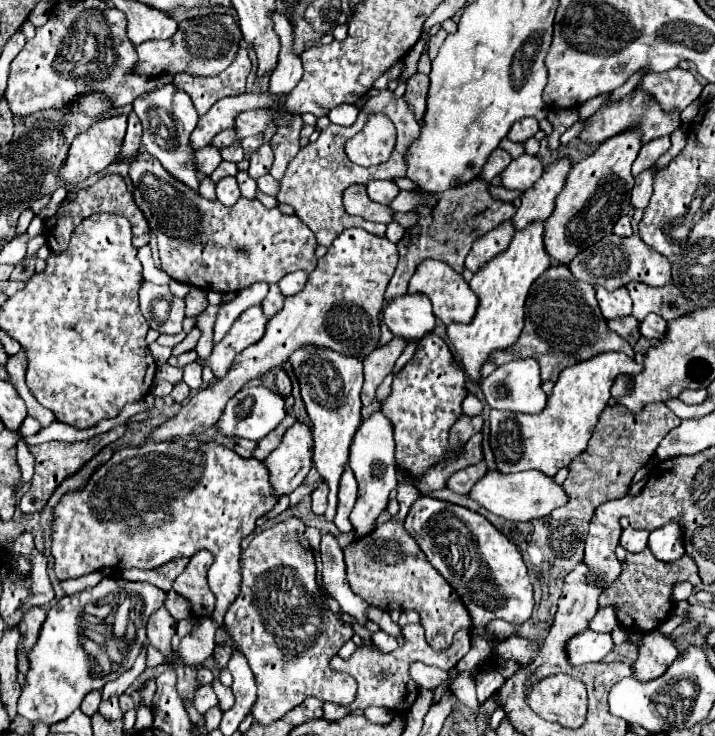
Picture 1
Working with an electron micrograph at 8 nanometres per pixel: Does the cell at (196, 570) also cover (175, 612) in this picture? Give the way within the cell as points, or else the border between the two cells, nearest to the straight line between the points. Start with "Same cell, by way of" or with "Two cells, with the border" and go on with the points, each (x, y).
Two cells, with the border (171, 589), (175, 590), (178, 594), (180, 594), (180, 596), (183, 596), (186, 600), (188, 600), (188, 602), (190, 602), (193, 617)

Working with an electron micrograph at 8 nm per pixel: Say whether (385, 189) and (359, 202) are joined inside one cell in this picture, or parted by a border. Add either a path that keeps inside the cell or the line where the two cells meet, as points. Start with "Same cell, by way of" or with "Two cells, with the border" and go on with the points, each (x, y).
Two cells, with the border (365, 185), (365, 191), (368, 193), (368, 196), (374, 202), (385, 204), (386, 206), (388, 206)

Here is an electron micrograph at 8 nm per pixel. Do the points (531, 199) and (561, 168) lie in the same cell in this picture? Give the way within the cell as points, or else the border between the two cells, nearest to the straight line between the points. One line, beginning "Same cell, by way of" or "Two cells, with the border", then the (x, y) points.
Same cell, by way of (545, 183)

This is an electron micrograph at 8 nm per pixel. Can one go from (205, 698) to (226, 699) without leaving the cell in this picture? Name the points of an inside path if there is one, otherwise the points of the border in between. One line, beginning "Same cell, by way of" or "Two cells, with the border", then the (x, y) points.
Two cells, with the border (211, 685), (211, 687), (214, 689), (214, 692), (216, 693), (216, 696), (218, 697), (219, 705)

